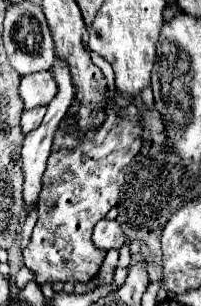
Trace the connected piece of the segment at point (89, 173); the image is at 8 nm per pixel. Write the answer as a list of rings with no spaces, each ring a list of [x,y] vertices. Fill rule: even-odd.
[[[109,93],[107,103],[107,119],[97,131],[89,131],[87,135],[79,137],[75,131],[69,129],[67,119],[61,121],[59,131],[53,139],[53,149],[47,159],[47,169],[43,173],[43,189],[39,195],[39,221],[33,229],[29,245],[23,249],[25,265],[37,275],[37,283],[51,283],[51,281],[89,281],[101,267],[105,251],[97,249],[91,241],[91,231],[99,219],[107,215],[111,207],[117,205],[119,191],[125,183],[125,169],[131,159],[141,149],[141,115],[135,103],[127,101],[119,93]]]

